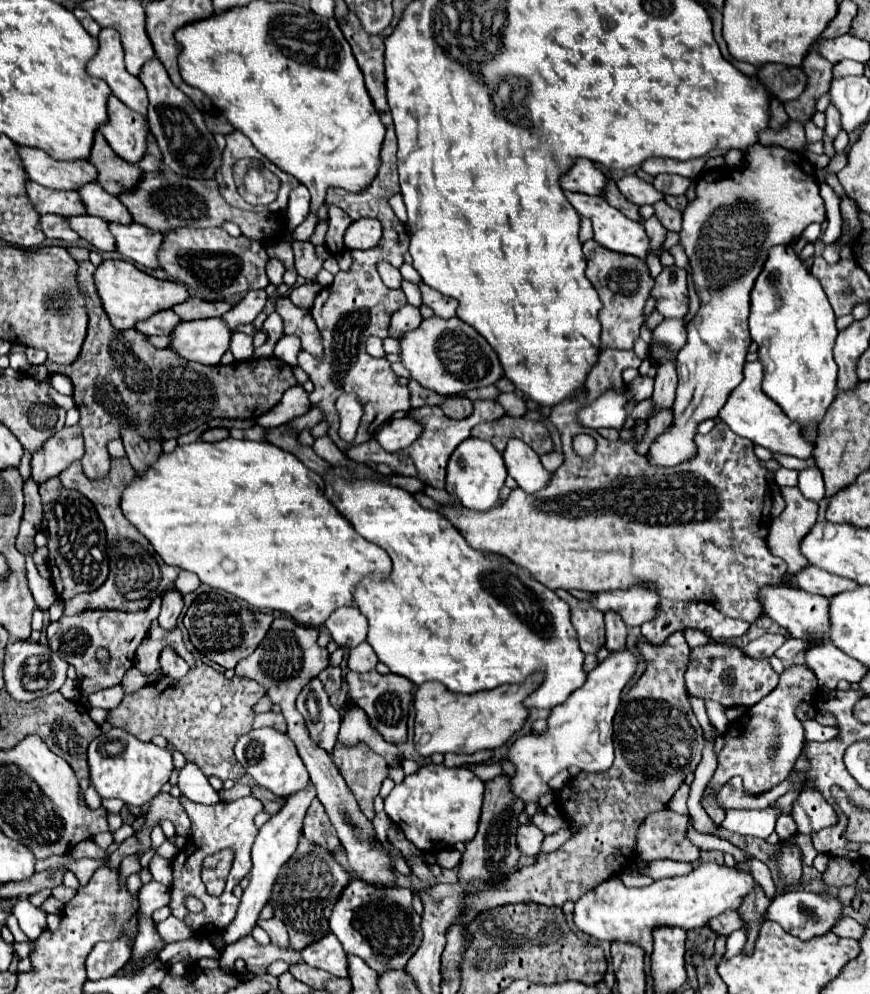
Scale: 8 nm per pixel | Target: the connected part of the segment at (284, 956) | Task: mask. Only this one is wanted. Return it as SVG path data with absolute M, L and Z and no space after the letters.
M244 937L242 941L236 941L234 945L228 945L220 957L220 969L224 973L234 973L234 961L236 959L244 959L246 967L254 973L254 975L262 975L266 971L266 967L274 961L286 961L288 965L296 965L296 963L304 963L302 955L294 949L284 949L278 945L258 945L254 941L254 937Z

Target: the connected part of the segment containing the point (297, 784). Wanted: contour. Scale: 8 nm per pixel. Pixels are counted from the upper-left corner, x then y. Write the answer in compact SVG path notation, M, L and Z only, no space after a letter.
M272 727L252 729L250 733L242 735L236 743L236 759L246 769L246 773L254 777L254 781L260 787L266 787L274 795L282 795L282 797L294 795L300 789L304 789L310 781L308 771L296 751L296 745L290 741L290 737L286 733L280 733Z

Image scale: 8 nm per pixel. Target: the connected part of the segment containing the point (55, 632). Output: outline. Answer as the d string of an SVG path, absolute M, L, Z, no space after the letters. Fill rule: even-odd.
M158 596L146 609L146 613L118 613L118 611L90 611L80 613L78 617L62 617L48 627L48 645L54 653L62 655L78 675L78 683L82 693L90 695L106 687L114 687L122 681L124 673L134 665L134 653L142 639L148 635L148 627L157 619L161 610L161 597ZM104 647L110 653L108 665L104 667L96 651Z

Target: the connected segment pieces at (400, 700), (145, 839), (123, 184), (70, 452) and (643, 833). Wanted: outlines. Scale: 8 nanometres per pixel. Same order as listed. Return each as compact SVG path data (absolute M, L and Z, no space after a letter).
M350 671L346 677L346 683L350 687L352 701L356 701L356 705L360 705L366 711L370 723L374 725L374 729L378 729L384 741L394 745L406 743L406 721L408 721L410 697L412 697L410 691L414 685L400 675L394 675L394 673L380 675L378 671L368 671L368 673Z
M158 795L150 803L144 829L136 835L138 841L140 841L140 845L142 845L142 851L150 849L150 831L154 829L154 823L158 819L172 821L176 825L176 833L180 837L188 837L190 835L190 819L188 819L186 811L182 809L182 803L176 797L172 797L172 795Z
M98 133L94 143L94 153L90 157L90 163L98 169L98 183L102 189L112 193L114 197L122 193L134 191L138 181L144 177L144 171L138 165L126 163L122 157L118 157L102 133Z
M72 425L58 431L50 441L46 441L46 449L42 453L34 453L32 457L32 479L36 485L46 483L50 477L58 477L62 471L70 467L72 461L82 459L84 455L84 439L82 427Z
M670 809L650 813L650 817L642 823L642 829L638 829L638 845L636 855L644 861L658 861L658 859L672 859L672 861L686 861L694 863L700 857L700 849L692 845L688 839L684 839L684 831L688 829L688 817L678 815Z

